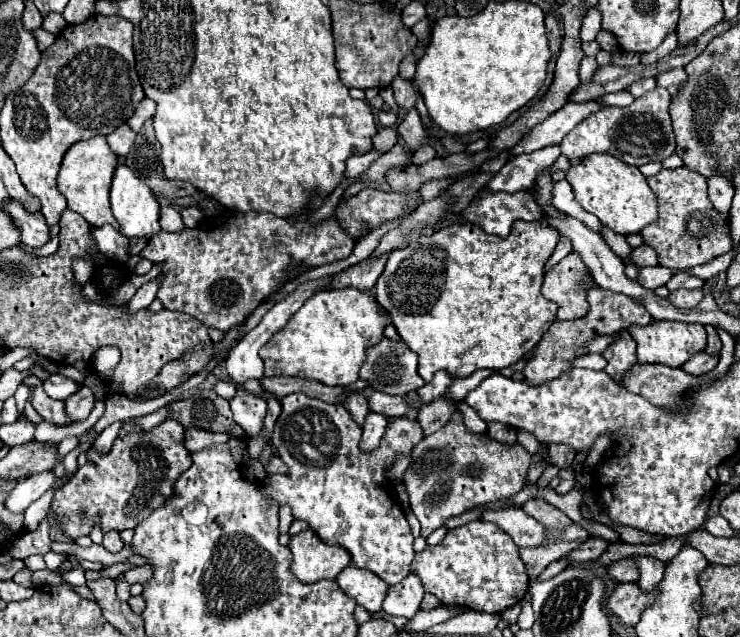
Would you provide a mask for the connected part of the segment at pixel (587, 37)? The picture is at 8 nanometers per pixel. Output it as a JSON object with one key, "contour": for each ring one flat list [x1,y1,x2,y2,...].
{"contour":[[590,9,584,17,582,29,580,29,580,39,582,41,594,41,600,31,600,13,596,9]]}

